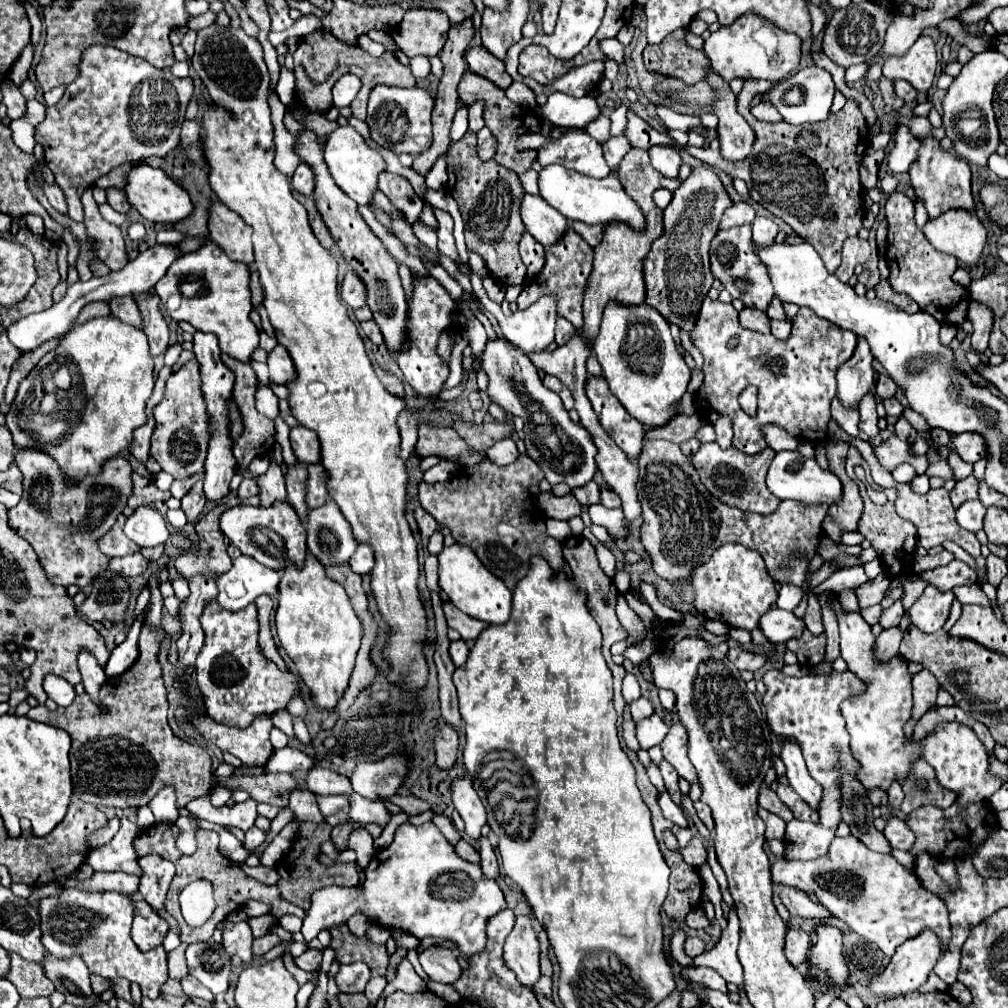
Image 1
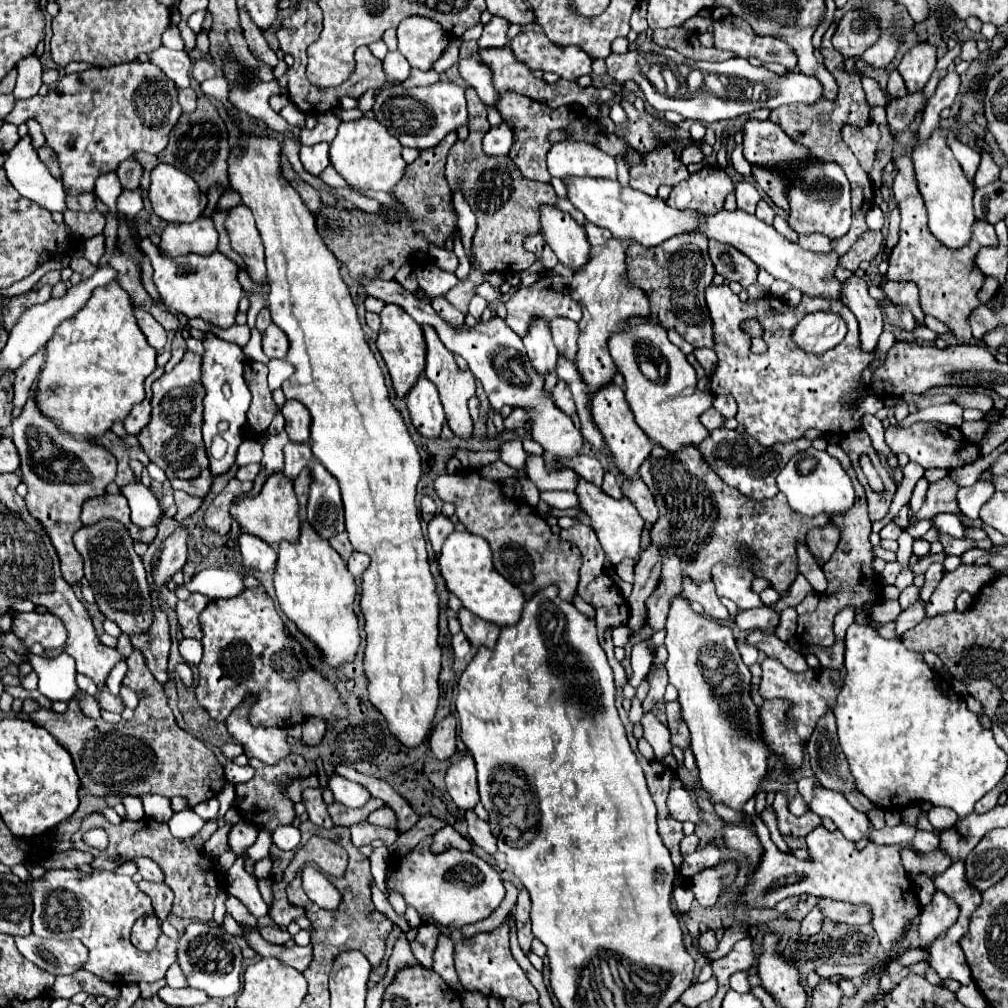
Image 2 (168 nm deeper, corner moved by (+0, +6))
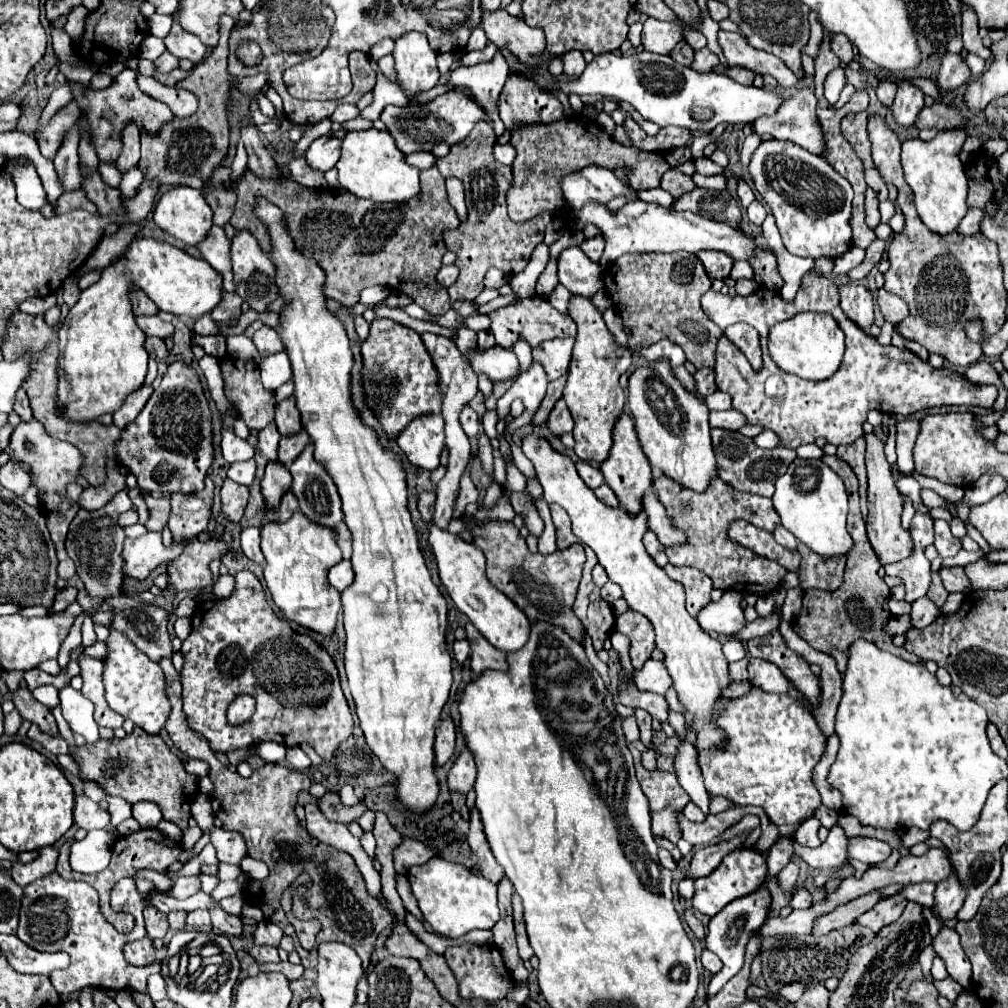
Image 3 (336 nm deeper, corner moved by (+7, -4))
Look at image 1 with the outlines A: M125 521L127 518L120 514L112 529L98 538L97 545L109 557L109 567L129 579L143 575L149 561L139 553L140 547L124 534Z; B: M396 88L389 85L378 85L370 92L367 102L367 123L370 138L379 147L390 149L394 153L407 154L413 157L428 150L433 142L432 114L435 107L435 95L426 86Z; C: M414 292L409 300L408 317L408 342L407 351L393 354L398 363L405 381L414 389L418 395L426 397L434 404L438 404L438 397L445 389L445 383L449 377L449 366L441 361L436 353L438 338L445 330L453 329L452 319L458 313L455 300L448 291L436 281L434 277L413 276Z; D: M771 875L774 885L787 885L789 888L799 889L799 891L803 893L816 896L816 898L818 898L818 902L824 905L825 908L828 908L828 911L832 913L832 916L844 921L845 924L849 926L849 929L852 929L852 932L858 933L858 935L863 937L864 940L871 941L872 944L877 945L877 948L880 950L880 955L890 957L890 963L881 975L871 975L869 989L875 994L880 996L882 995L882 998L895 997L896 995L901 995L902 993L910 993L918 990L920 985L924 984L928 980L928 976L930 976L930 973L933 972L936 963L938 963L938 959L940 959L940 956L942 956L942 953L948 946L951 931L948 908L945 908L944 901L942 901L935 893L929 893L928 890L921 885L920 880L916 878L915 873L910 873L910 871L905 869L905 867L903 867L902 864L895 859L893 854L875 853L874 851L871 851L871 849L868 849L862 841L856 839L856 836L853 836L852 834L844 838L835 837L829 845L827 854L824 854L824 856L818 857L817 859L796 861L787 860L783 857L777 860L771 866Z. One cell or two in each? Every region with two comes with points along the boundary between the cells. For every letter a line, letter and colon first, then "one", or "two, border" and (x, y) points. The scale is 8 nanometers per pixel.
A: two, border (138, 552), (124, 556), (110, 559)
B: one
C: one
D: two, border (943, 951), (939, 939), (928, 927), (924, 927), (904, 941), (890, 958)

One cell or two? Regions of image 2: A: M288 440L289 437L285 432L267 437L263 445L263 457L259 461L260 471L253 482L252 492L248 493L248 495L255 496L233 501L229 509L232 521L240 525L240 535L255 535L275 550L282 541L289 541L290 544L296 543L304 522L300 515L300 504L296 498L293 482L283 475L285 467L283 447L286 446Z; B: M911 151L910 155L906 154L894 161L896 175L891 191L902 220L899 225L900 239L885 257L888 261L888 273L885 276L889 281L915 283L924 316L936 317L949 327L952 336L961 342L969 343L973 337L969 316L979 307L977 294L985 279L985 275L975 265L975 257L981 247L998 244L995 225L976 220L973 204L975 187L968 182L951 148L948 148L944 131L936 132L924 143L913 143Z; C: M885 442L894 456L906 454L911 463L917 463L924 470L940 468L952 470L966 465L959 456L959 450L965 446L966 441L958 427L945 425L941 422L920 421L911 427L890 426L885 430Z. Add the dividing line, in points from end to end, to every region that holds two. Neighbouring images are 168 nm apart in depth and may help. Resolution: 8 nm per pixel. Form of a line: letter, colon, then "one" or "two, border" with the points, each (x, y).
A: two, border (282, 472), (272, 474), (255, 495)
B: two, border (910, 155), (926, 210), (927, 229), (939, 242), (952, 248), (963, 246), (977, 220)
C: one

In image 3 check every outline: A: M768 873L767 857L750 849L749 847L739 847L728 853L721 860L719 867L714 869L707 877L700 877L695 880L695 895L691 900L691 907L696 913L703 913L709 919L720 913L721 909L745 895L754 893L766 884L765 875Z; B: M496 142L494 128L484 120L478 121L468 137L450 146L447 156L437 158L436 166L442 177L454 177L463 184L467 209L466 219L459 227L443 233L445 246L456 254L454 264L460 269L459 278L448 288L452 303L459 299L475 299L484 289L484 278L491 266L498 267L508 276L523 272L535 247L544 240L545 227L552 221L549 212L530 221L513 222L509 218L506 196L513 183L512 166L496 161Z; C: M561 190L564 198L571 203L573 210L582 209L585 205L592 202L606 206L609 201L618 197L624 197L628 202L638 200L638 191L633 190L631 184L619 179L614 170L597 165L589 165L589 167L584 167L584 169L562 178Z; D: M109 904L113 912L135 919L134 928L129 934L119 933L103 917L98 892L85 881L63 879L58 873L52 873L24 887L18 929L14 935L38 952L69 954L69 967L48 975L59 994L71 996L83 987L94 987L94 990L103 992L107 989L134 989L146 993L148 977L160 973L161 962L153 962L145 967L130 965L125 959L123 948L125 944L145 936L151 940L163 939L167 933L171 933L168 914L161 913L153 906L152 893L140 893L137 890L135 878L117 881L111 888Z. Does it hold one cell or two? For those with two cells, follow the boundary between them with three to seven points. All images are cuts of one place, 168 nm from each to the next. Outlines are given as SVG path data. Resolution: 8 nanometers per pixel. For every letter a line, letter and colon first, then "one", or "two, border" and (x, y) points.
A: one
B: one
C: one
D: two, border (151, 904), (143, 909), (146, 935)

